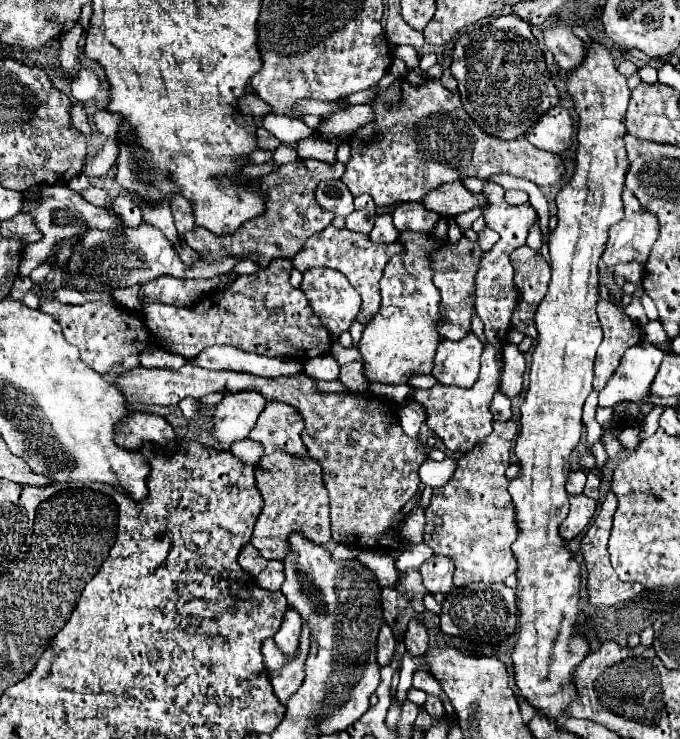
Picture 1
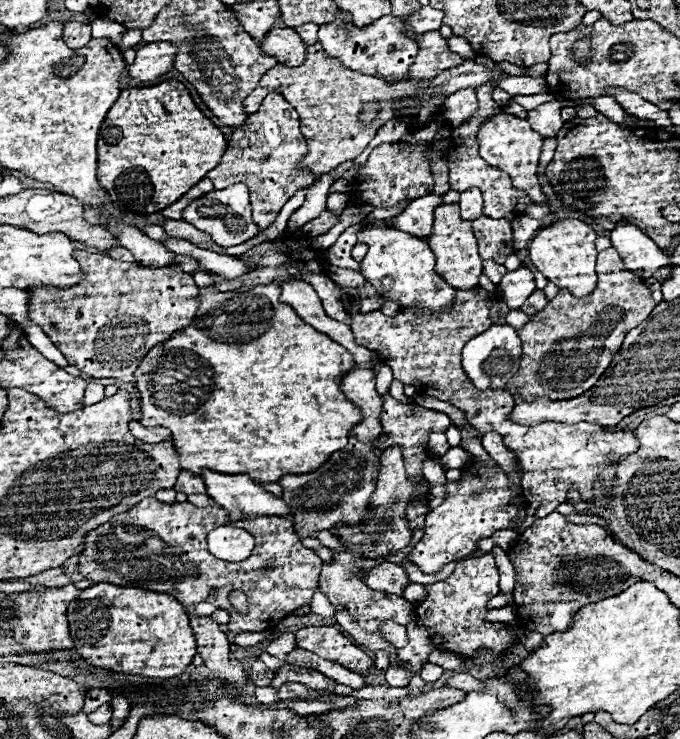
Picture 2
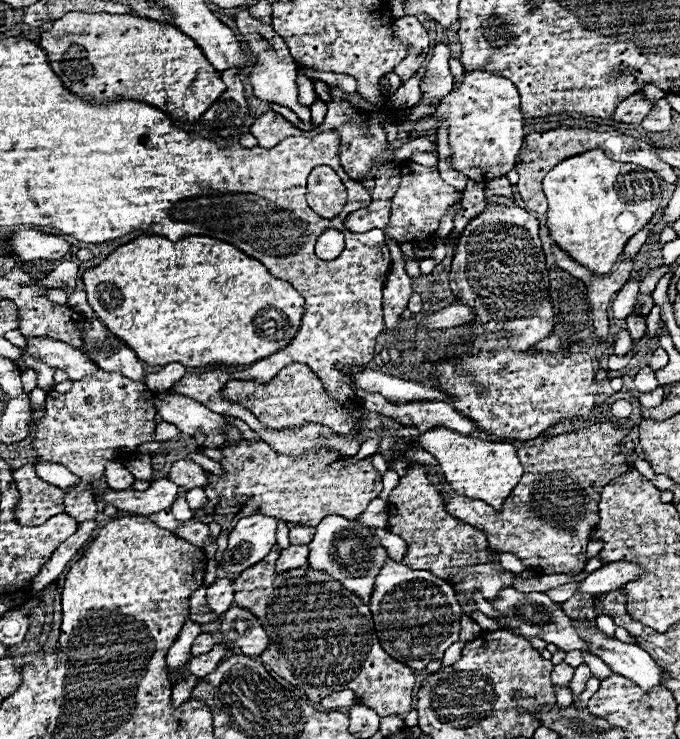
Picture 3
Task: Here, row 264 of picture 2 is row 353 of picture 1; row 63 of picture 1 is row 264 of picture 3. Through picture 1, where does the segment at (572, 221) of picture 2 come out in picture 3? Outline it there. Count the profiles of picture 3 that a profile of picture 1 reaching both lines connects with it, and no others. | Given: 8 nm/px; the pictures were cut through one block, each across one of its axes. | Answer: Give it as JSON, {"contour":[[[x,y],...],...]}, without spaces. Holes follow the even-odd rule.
{"contour":[[[600,148],[570,156],[542,180],[548,198],[548,230],[552,240],[594,274],[608,274],[626,242],[642,230],[660,206],[660,180],[636,164],[614,162]]]}

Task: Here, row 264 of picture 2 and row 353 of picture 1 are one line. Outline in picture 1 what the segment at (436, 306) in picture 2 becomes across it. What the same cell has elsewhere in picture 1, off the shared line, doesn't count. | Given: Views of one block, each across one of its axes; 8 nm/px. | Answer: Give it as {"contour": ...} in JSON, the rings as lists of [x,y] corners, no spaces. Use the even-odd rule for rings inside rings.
{"contour":[[[402,230],[398,242],[404,246],[404,252],[392,256],[384,266],[384,276],[380,280],[380,310],[366,324],[358,344],[368,382],[406,384],[414,372],[428,374],[440,344],[440,334],[436,330],[436,324],[442,320],[440,290],[432,282],[434,270],[430,256],[434,250],[446,246],[446,240],[440,240],[430,232]]]}

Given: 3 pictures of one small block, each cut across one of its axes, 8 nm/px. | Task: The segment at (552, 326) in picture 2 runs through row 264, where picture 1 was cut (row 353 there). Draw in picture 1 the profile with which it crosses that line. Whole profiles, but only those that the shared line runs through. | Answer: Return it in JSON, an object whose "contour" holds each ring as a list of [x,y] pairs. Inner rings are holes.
{"contour":[[[598,300],[596,314],[604,330],[604,340],[598,348],[592,388],[600,392],[606,386],[606,382],[612,378],[612,374],[616,372],[622,360],[622,354],[632,344],[642,342],[642,330],[624,312],[620,312],[616,306],[612,306],[606,300]]]}

